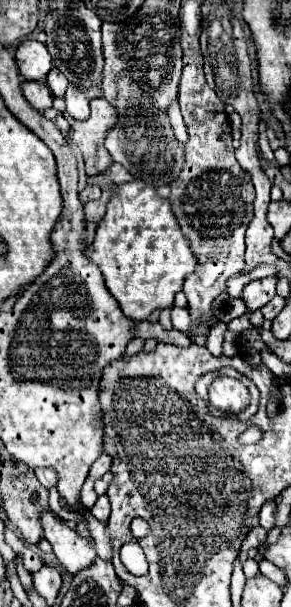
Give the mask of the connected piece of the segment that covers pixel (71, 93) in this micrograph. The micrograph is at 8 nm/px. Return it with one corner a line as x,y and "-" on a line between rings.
68,84
64,98
66,98
66,112
74,120
88,120
90,118
90,106
88,106
86,96
80,92
80,88
76,88
74,84

